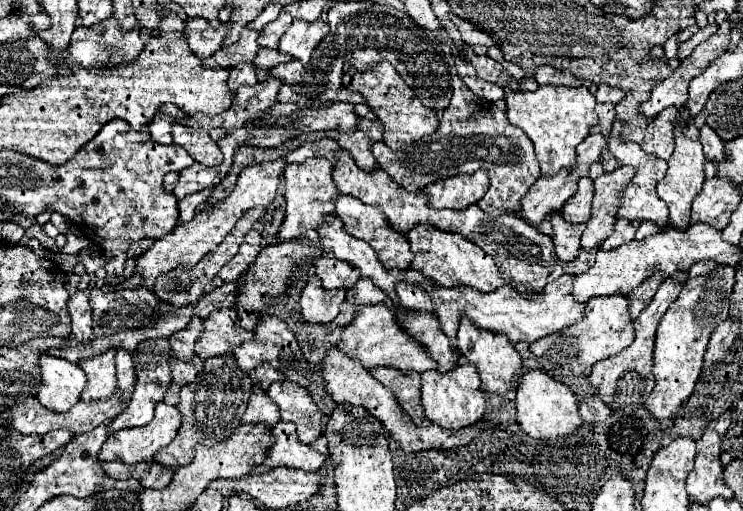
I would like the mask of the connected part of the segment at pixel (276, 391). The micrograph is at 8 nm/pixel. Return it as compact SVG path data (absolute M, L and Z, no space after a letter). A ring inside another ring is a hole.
M279 380L269 386L267 394L277 402L281 420L297 424L297 436L303 444L313 444L321 436L323 412L317 408L307 388L289 380Z

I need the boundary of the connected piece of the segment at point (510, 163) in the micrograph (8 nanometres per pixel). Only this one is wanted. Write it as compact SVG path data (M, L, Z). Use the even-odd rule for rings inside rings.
M455 74L453 76L453 98L451 98L451 104L449 108L443 110L441 118L439 118L439 128L435 130L435 134L427 136L425 140L419 140L415 142L411 148L403 148L403 150L413 150L411 154L407 152L393 152L389 150L389 146L385 146L383 142L375 142L371 146L371 152L377 160L377 164L389 174L389 178L393 178L393 182L397 182L399 186L403 186L405 190L409 192L415 192L415 190L421 190L425 188L427 184L435 182L435 180L441 180L441 178L451 178L455 174L473 174L475 170L483 168L489 172L489 190L485 192L485 196L477 202L487 214L491 216L501 216L501 214L517 214L519 212L519 206L521 206L521 200L523 200L523 194L527 194L527 190L535 184L535 180L541 176L539 172L539 162L535 158L535 152L533 152L533 144L531 140L525 136L523 130L515 128L509 124L505 112L501 112L493 102L489 100L483 100L483 98L477 98L463 82L461 78ZM497 138L505 138L509 140L509 144L513 146L513 150L505 150L507 144L501 144L497 146L495 140Z

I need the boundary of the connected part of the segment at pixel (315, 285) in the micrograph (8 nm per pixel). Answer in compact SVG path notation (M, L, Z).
M311 274L301 294L301 314L311 324L327 324L339 314L345 290L323 290L319 276Z

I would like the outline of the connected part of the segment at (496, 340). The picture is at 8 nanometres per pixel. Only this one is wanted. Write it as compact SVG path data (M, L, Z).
M461 318L459 322L459 334L457 334L457 346L461 354L475 364L479 378L481 378L481 390L483 392L495 392L505 394L511 388L513 376L521 370L521 356L509 342L509 338L503 338L503 334L487 334L487 330L475 330L467 318Z

